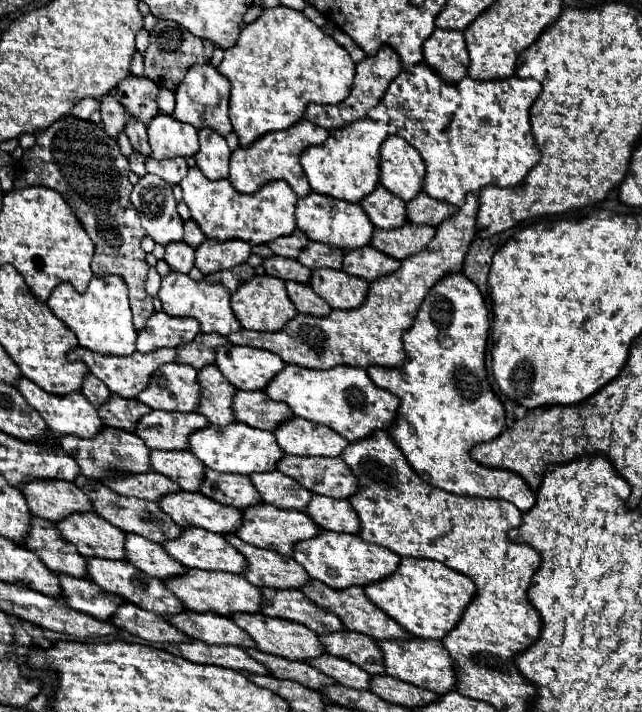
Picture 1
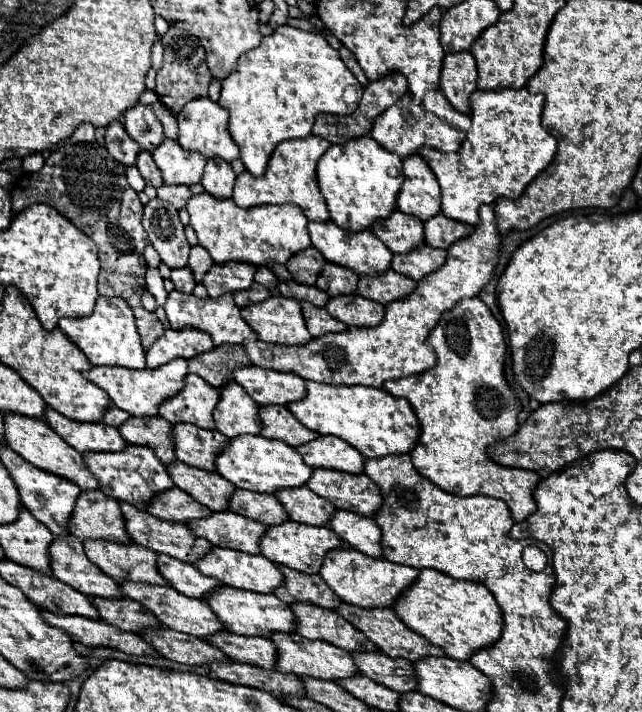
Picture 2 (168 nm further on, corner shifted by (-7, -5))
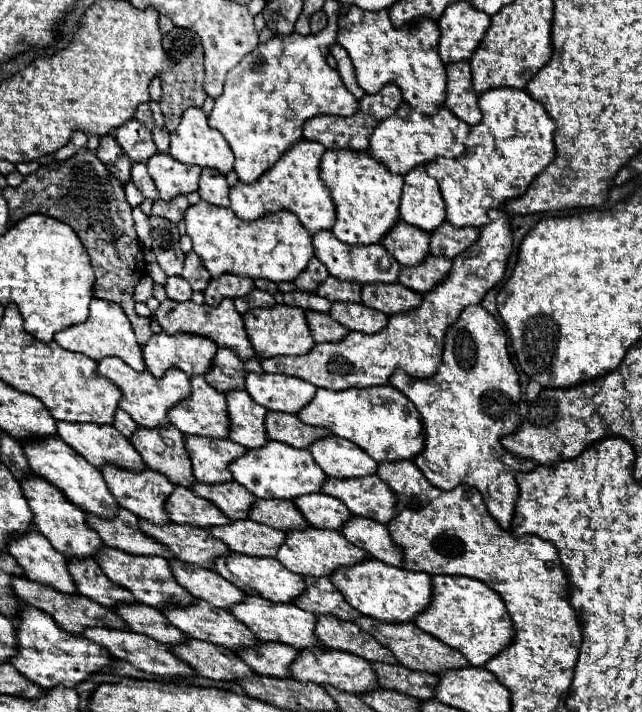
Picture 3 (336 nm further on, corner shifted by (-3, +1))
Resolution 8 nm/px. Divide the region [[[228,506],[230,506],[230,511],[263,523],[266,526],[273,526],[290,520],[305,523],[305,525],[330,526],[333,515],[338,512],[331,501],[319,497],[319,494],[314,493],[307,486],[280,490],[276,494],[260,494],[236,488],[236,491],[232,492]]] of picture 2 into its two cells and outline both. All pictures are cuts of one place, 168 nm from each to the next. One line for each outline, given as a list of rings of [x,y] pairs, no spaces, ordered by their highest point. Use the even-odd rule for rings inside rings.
[[[307,486],[280,490],[276,493],[282,508],[287,510],[290,520],[305,525],[330,526],[330,521],[338,509],[328,499],[319,497]]]
[[[236,488],[236,491],[232,492],[228,506],[230,506],[230,511],[266,526],[290,521],[287,510],[282,508],[276,494],[260,494]]]

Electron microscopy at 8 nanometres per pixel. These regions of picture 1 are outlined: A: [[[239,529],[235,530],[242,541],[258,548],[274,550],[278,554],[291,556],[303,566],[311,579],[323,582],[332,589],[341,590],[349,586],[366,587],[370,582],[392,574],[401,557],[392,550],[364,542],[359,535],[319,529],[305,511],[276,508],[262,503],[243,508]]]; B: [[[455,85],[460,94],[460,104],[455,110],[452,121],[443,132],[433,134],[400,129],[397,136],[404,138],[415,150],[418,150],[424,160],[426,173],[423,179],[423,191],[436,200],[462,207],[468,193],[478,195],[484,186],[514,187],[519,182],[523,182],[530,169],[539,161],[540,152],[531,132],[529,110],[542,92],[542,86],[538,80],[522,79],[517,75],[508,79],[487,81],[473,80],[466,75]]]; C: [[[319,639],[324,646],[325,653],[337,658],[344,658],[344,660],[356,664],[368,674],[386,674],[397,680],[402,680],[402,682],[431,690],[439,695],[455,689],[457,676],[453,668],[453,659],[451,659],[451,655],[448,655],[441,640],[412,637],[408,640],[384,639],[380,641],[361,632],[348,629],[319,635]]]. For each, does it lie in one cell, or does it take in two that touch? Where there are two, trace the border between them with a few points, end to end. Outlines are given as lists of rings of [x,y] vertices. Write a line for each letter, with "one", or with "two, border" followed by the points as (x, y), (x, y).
A: two, border (319, 529), (314, 536), (298, 541), (292, 547), (291, 555)
B: one
C: two, border (375, 640), (375, 644), (382, 653), (385, 673)

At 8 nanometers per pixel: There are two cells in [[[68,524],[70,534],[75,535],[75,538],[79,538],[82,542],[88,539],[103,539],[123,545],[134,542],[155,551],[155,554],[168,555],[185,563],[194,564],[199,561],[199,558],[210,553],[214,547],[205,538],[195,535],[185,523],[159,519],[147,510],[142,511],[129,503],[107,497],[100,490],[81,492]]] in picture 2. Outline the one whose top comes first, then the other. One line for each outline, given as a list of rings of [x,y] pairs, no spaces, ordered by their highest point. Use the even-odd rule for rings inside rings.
[[[100,490],[81,492],[68,524],[70,534],[82,542],[103,539],[123,545],[132,543],[120,501]]]
[[[120,502],[121,512],[123,512],[127,533],[132,542],[155,551],[155,554],[168,555],[178,561],[194,564],[199,558],[207,555],[213,550],[213,545],[205,538],[195,535],[185,523],[175,523],[174,521],[165,521],[142,511],[138,507],[131,506],[129,503]]]

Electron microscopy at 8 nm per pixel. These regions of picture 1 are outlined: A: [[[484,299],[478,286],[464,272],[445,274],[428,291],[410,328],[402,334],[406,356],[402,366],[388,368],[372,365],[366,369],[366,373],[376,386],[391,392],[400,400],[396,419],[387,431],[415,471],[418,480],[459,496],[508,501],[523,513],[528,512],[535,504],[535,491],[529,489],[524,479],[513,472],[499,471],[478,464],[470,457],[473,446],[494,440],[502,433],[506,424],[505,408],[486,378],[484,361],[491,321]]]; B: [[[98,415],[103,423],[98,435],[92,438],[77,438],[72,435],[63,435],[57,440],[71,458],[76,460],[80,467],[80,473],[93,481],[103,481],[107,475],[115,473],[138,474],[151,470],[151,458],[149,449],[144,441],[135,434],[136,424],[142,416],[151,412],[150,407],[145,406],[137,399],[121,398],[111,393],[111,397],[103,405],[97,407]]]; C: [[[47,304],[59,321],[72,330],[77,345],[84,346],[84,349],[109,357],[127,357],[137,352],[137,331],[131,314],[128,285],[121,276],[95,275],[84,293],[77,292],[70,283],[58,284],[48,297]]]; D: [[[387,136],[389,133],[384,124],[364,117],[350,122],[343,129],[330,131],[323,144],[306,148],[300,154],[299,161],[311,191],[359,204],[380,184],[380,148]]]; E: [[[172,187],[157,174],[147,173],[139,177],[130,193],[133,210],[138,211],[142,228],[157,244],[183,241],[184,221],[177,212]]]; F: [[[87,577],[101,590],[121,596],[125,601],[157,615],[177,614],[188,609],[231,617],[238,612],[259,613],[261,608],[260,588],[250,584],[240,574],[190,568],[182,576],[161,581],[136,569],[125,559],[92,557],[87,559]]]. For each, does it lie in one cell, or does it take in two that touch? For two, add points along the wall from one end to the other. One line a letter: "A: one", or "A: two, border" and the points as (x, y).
A: one
B: two, border (103, 425), (112, 425), (134, 432)
C: one
D: one
E: one
F: two, border (164, 581), (163, 583), (182, 602), (185, 608)

